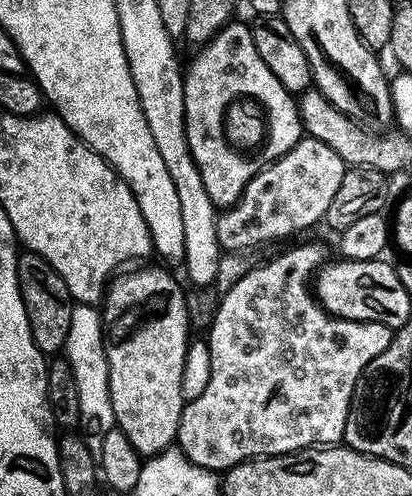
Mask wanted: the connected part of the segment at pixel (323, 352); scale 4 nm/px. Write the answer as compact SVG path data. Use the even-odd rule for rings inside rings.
M306 245L302 251L288 251L272 263L255 266L244 279L234 285L232 290L220 297L222 299L220 306L216 309L216 318L212 321L212 330L206 334L210 347L210 383L201 397L185 404L180 424L178 448L180 452L186 454L190 463L220 475L246 461L255 461L261 457L285 457L287 453L300 453L304 449L317 447L336 447L343 442L358 383L366 367L370 367L370 363L374 363L374 359L378 359L378 355L382 355L382 351L390 347L394 333L393 330L378 323L341 321L339 317L329 317L328 312L320 308L310 296L310 290L315 273L323 269L329 259L328 249L324 245Z

